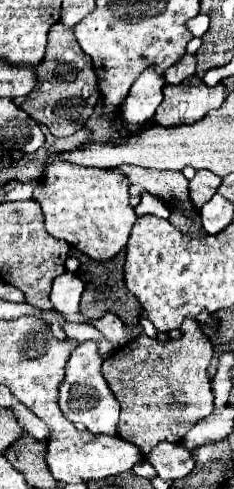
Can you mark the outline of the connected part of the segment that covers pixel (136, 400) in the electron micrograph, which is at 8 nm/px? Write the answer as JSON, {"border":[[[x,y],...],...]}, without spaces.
{"border":[[[186,318],[180,330],[182,338],[168,342],[144,334],[136,342],[114,350],[102,364],[102,374],[122,406],[118,436],[138,446],[142,456],[148,456],[164,440],[182,442],[184,434],[196,422],[208,418],[214,408],[214,394],[206,374],[212,360],[212,342],[196,320]]]}

